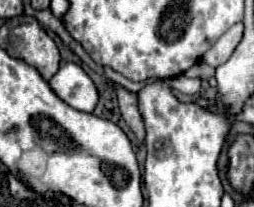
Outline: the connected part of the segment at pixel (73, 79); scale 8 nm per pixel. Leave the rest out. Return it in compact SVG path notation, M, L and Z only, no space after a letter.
M76 63L62 65L48 83L52 91L70 107L84 111L84 113L94 111L98 103L98 89L80 65Z

